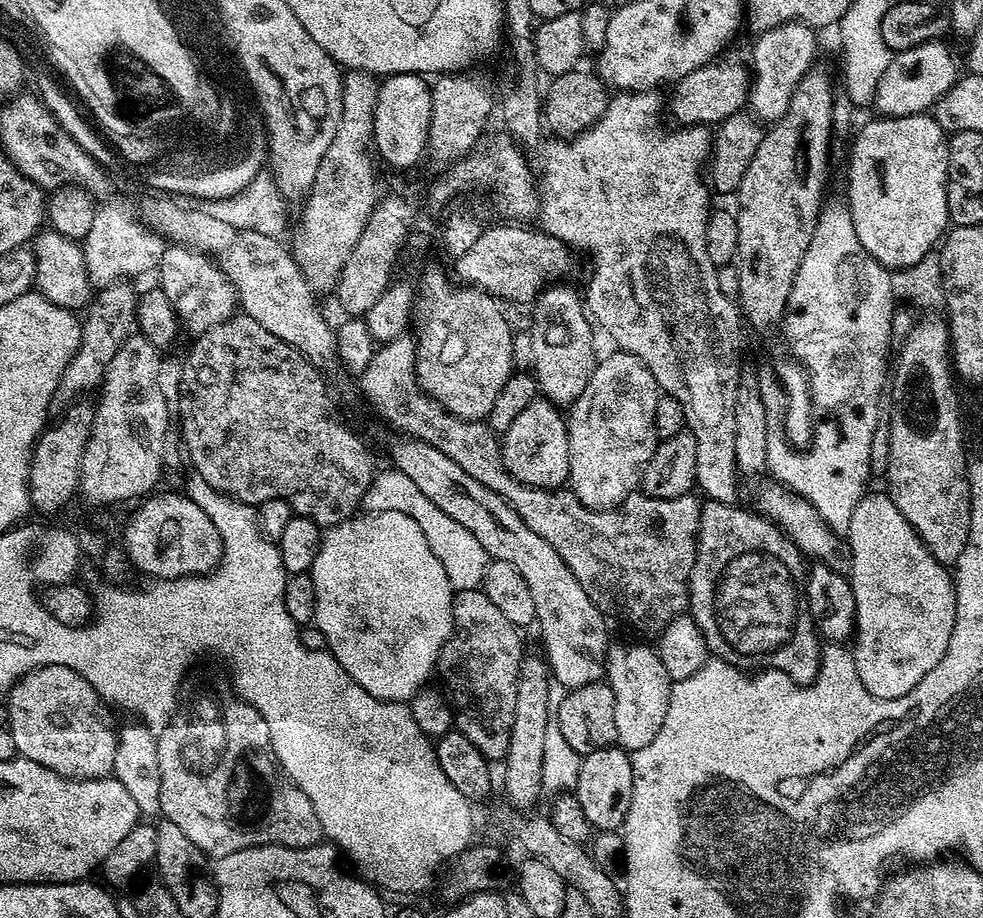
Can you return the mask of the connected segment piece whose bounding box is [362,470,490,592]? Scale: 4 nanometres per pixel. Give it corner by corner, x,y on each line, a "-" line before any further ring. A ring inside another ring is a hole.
389,470
389,472
377,471
372,478
371,486
364,495
363,507
369,513
378,511
398,511
408,514
418,522
418,527
422,534
426,534
426,542
430,542
430,550
434,550
434,555
438,557
438,562
442,562
442,570
446,570
446,578
450,578
450,586
456,591
470,590
471,588
480,588
484,582
484,575
490,563
490,557
482,542
474,538
462,522
454,522
450,514
445,514
443,510
438,510
406,474

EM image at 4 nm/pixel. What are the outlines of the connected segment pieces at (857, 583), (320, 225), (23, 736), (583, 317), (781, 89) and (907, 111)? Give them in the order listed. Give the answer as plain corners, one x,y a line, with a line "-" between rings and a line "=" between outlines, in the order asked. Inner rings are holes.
882,490
880,492
869,491
859,500
850,516
846,543
852,551
850,579
854,602
856,603
856,631
854,633
856,648
851,649
852,661
858,670
858,678
862,682
862,686
866,686
866,690
875,700
897,700
902,698
902,694
910,694
910,690
914,690
914,686
918,686
918,682
922,682
922,678
926,678
926,674
930,674
930,670
934,670
934,666
938,666
938,662
942,662
942,654
946,654
946,646
950,646
950,634
954,634
954,618
956,617
954,576
945,565
938,563
932,557
928,547
921,542
920,536
910,526
910,522
906,522
905,516
895,506
892,497
=
348,70
343,77
342,118
338,118
334,142
330,142
326,154
322,154
314,186
303,201
304,209
300,212
300,221
292,232
290,243
294,262
317,294
331,293
335,289
340,281
342,266
346,258
350,258
350,250
354,250
358,238
362,238
362,230
378,203
370,149
373,147
374,108
380,86
371,72
=
47,664
26,673
12,685
7,696
6,726
23,759
38,762
71,780
103,780
112,776
118,724
108,713
109,705
82,674
61,664
=
556,282
545,287
536,297
532,308
532,364
536,377
536,386
539,395
545,400
552,401
557,406
571,406
576,399
586,390
586,382
594,374
598,363
596,356
596,340
592,337
593,321
590,319
585,301
572,288
567,288
567,283
=
791,20
755,37
756,45
752,48
750,63
752,91
748,93
747,107
756,120
775,122
782,118
782,114
786,114
786,106
790,106
790,98
794,98
798,82
802,82
804,75
811,72
817,63
816,36
817,29
798,20
=
943,39
932,40
922,46
914,46
905,52
893,55
886,72
878,82
871,103
876,106
881,117
919,116
927,113
946,95
957,82
956,60

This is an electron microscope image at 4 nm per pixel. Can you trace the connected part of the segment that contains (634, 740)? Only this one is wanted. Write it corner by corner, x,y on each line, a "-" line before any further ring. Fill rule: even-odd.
613,643
605,656
605,679
614,690
617,743
628,752
648,746
665,721
672,685
659,653
642,644

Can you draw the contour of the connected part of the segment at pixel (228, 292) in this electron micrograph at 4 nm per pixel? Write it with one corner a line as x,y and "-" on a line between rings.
173,244
165,247
158,265
159,272
159,287
163,288
164,293
172,299
176,318
185,333
193,332
196,338
203,337
210,329
222,322
226,322
237,311
238,297
236,289
233,288
230,281
226,278
226,274
218,267
212,257
203,256
201,252
196,251
194,248
183,248
180,244

